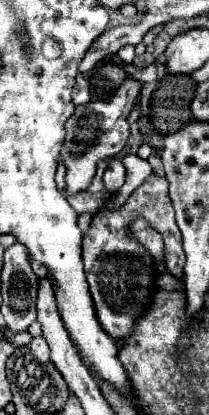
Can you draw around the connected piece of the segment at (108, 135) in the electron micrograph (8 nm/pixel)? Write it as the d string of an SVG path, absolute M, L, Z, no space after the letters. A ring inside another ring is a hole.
M128 76L118 92L110 100L90 100L88 104L82 104L76 108L76 112L66 122L66 142L60 152L60 158L66 166L66 194L78 194L84 188L90 186L92 176L96 172L96 164L100 160L108 160L110 156L116 156L126 146L130 124L128 114L134 108L144 82L136 80L134 76Z

